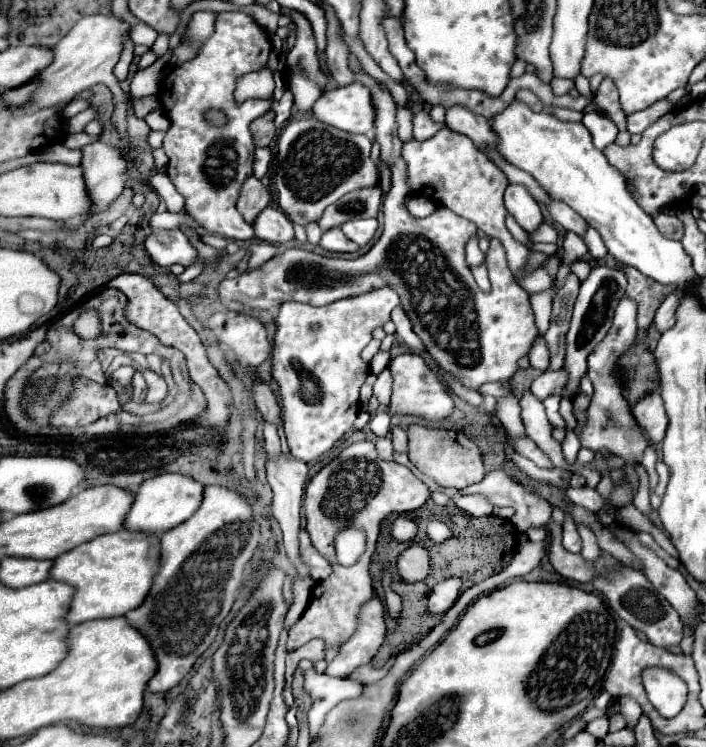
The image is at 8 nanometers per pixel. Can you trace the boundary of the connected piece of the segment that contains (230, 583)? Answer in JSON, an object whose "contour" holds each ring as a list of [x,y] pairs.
{"contour":[[[221,485],[205,487],[199,509],[187,521],[183,521],[183,525],[177,525],[175,529],[161,535],[159,571],[153,577],[151,591],[147,593],[145,601],[139,607],[125,613],[125,619],[147,639],[159,663],[157,673],[149,681],[149,691],[165,693],[171,687],[175,687],[191,671],[199,655],[215,641],[221,621],[227,617],[237,599],[245,567],[259,545],[261,545],[259,523],[253,519],[251,507],[247,505],[241,493]]]}

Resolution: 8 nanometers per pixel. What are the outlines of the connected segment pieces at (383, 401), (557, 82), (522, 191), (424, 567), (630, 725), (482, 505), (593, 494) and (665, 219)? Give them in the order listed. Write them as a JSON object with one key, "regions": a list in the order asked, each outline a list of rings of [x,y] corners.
{"regions":[[[[383,369],[379,375],[377,375],[377,381],[375,381],[375,387],[373,387],[373,395],[377,397],[379,405],[381,407],[387,407],[389,405],[389,397],[391,397],[391,373],[389,369]]],[[[554,77],[550,83],[554,95],[561,96],[569,93],[574,88],[574,82],[568,79]]],[[[509,185],[505,191],[505,209],[527,231],[533,233],[543,223],[543,213],[537,201],[523,185]]],[[[409,547],[397,560],[397,573],[407,583],[421,581],[429,573],[429,555],[425,547]]],[[[623,698],[619,702],[620,702],[620,712],[627,719],[627,728],[632,730],[635,729],[639,717],[642,714],[642,709],[640,705],[634,700],[629,698]]],[[[465,495],[465,497],[457,497],[455,505],[465,511],[471,517],[483,517],[483,515],[491,515],[493,505],[481,497],[481,495]]],[[[569,487],[569,501],[575,503],[575,505],[581,505],[587,511],[593,511],[593,513],[599,513],[599,509],[605,503],[603,497],[595,489],[591,489],[591,487],[579,487],[579,489]]],[[[657,213],[653,219],[655,219],[657,229],[659,229],[667,239],[681,241],[681,237],[683,237],[683,223],[681,223],[677,217],[665,215],[665,213]]]]}

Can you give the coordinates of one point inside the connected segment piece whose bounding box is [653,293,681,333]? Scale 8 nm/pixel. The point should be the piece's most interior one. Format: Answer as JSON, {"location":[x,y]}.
{"location":[665,317]}

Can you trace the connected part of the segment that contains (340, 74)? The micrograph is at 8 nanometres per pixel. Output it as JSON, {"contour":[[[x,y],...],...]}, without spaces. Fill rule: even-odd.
{"contour":[[[319,1],[319,7],[325,11],[327,17],[327,49],[325,49],[327,69],[339,85],[347,85],[353,81],[353,73],[347,63],[349,45],[341,37],[341,23],[335,15],[335,9],[323,1]]]}

